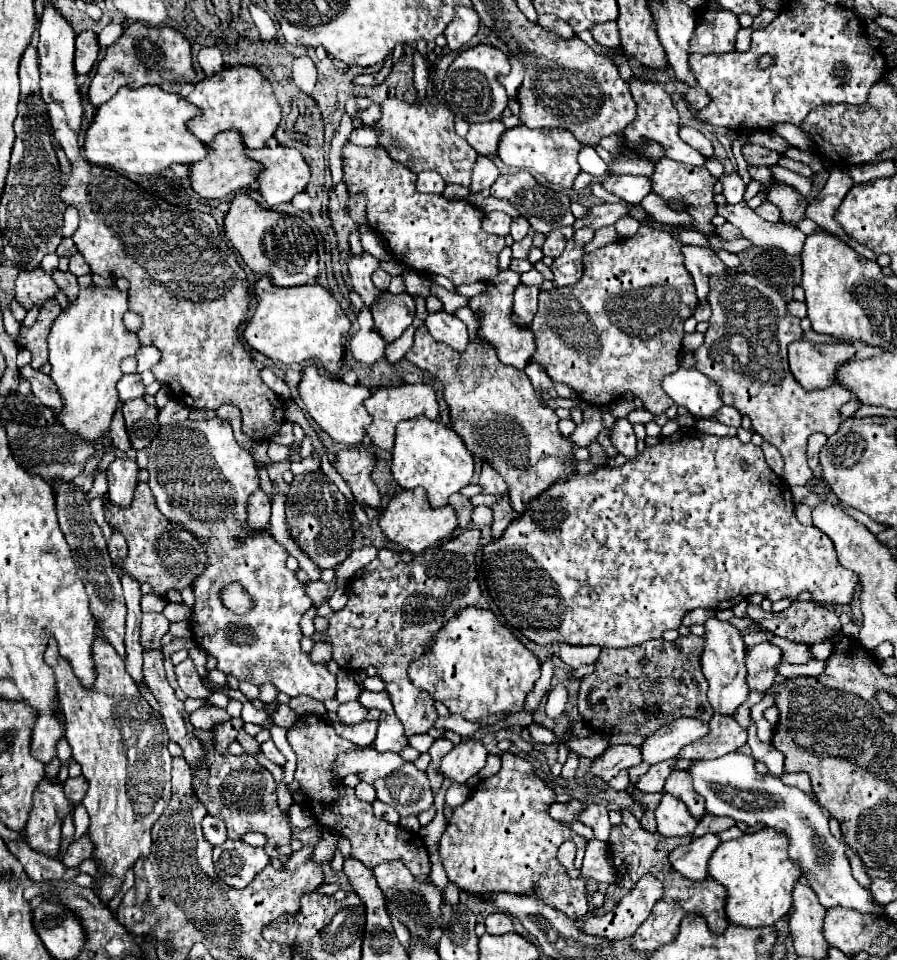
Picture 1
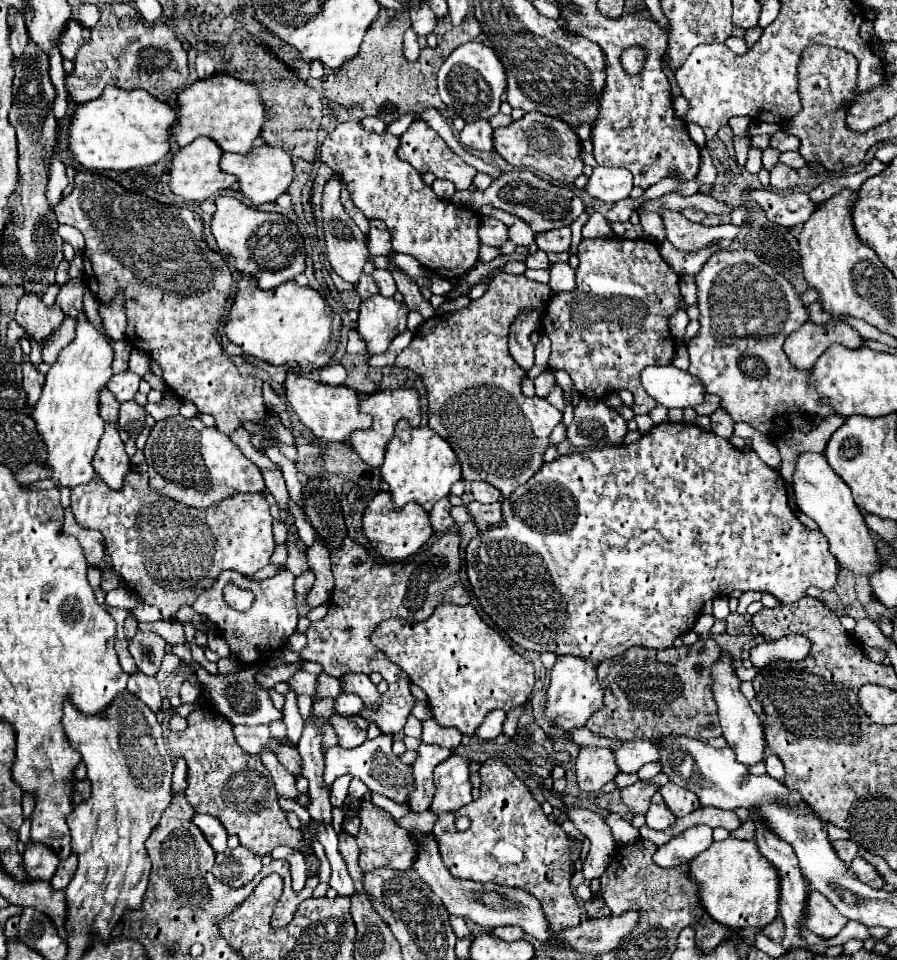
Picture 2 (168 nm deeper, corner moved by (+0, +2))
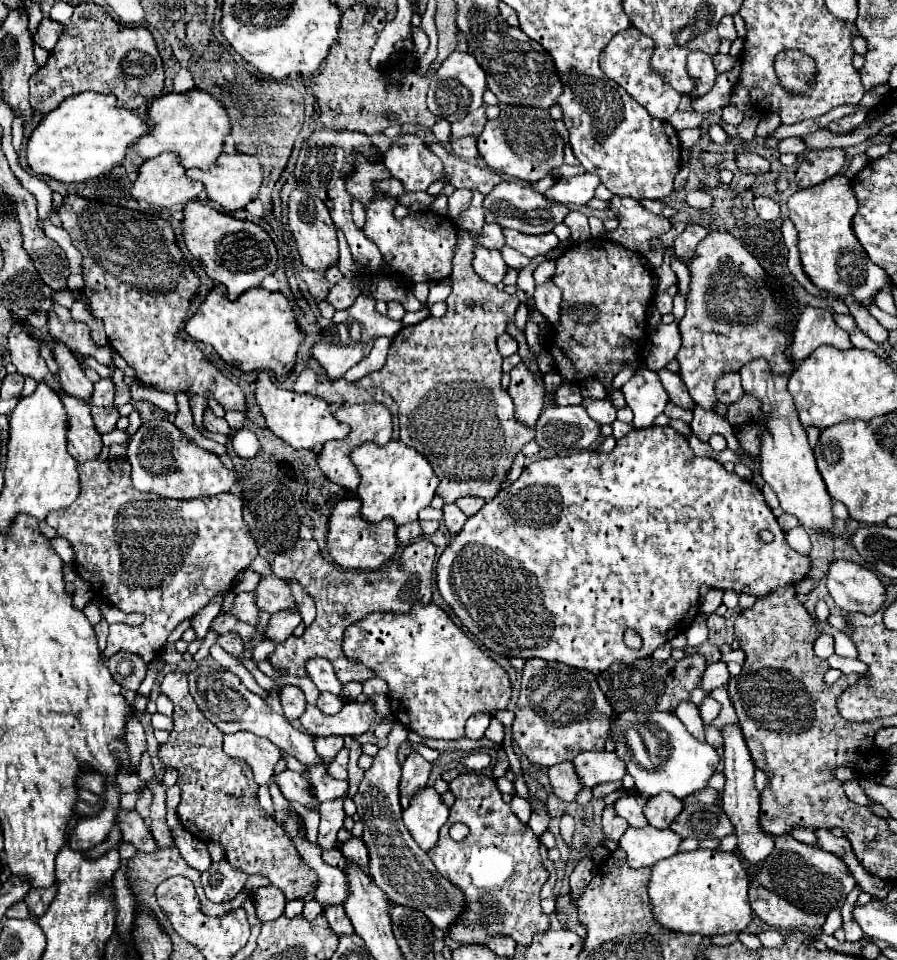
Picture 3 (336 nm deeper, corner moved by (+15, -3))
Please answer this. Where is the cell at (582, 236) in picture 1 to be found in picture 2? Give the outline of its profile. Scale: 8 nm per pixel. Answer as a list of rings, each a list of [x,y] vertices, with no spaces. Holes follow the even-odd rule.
[[[569,262],[551,264],[549,274],[551,274],[549,286],[553,292],[569,292],[575,288],[575,268],[571,268]]]

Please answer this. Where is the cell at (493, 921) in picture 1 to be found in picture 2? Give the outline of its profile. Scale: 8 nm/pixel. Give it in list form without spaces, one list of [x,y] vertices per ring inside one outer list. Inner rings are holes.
[[[499,926],[497,930],[491,930],[491,934],[497,936],[497,938],[501,938],[501,940],[509,940],[509,942],[523,938],[523,930],[517,928],[517,926],[503,926],[503,928]]]

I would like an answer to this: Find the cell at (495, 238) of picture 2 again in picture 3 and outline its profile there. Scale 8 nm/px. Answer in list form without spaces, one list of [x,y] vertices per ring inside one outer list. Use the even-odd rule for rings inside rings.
[[[476,245],[476,251],[474,251],[474,271],[486,279],[488,283],[492,285],[498,285],[506,271],[508,271],[508,265],[504,263],[500,251],[494,251],[494,249],[484,249],[480,245]]]

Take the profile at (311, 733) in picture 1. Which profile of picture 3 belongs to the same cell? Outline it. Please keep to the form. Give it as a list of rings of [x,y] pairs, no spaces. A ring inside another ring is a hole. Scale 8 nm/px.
[[[352,837],[350,841],[346,841],[342,845],[342,851],[344,851],[344,857],[350,859],[350,861],[356,861],[366,873],[368,873],[368,849],[364,845],[362,839],[356,839]]]

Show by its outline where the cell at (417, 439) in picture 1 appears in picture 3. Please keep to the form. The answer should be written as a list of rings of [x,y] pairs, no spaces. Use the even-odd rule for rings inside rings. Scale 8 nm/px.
[[[390,441],[384,447],[364,443],[352,451],[350,459],[360,473],[356,497],[362,503],[360,515],[368,523],[380,523],[386,517],[394,519],[396,527],[412,523],[418,519],[420,509],[430,505],[436,493],[438,477],[434,475],[432,467],[418,451],[404,445],[402,441]]]

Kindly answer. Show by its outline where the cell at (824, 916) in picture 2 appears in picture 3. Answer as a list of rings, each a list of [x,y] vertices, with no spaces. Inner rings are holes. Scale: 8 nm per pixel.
[[[750,885],[750,905],[752,911],[770,927],[782,927],[780,931],[790,931],[794,927],[810,925],[810,927],[822,927],[824,915],[808,915],[802,909],[794,907],[780,895],[774,895],[772,891]]]

